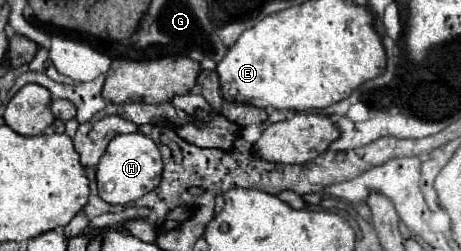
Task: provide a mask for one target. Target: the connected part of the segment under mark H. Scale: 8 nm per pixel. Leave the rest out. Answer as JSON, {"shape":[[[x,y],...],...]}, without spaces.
{"shape":[[[128,133],[116,135],[110,143],[106,153],[102,155],[98,169],[96,169],[96,185],[98,195],[106,203],[112,205],[128,205],[134,199],[150,193],[162,173],[162,157],[158,145],[144,133]]]}

